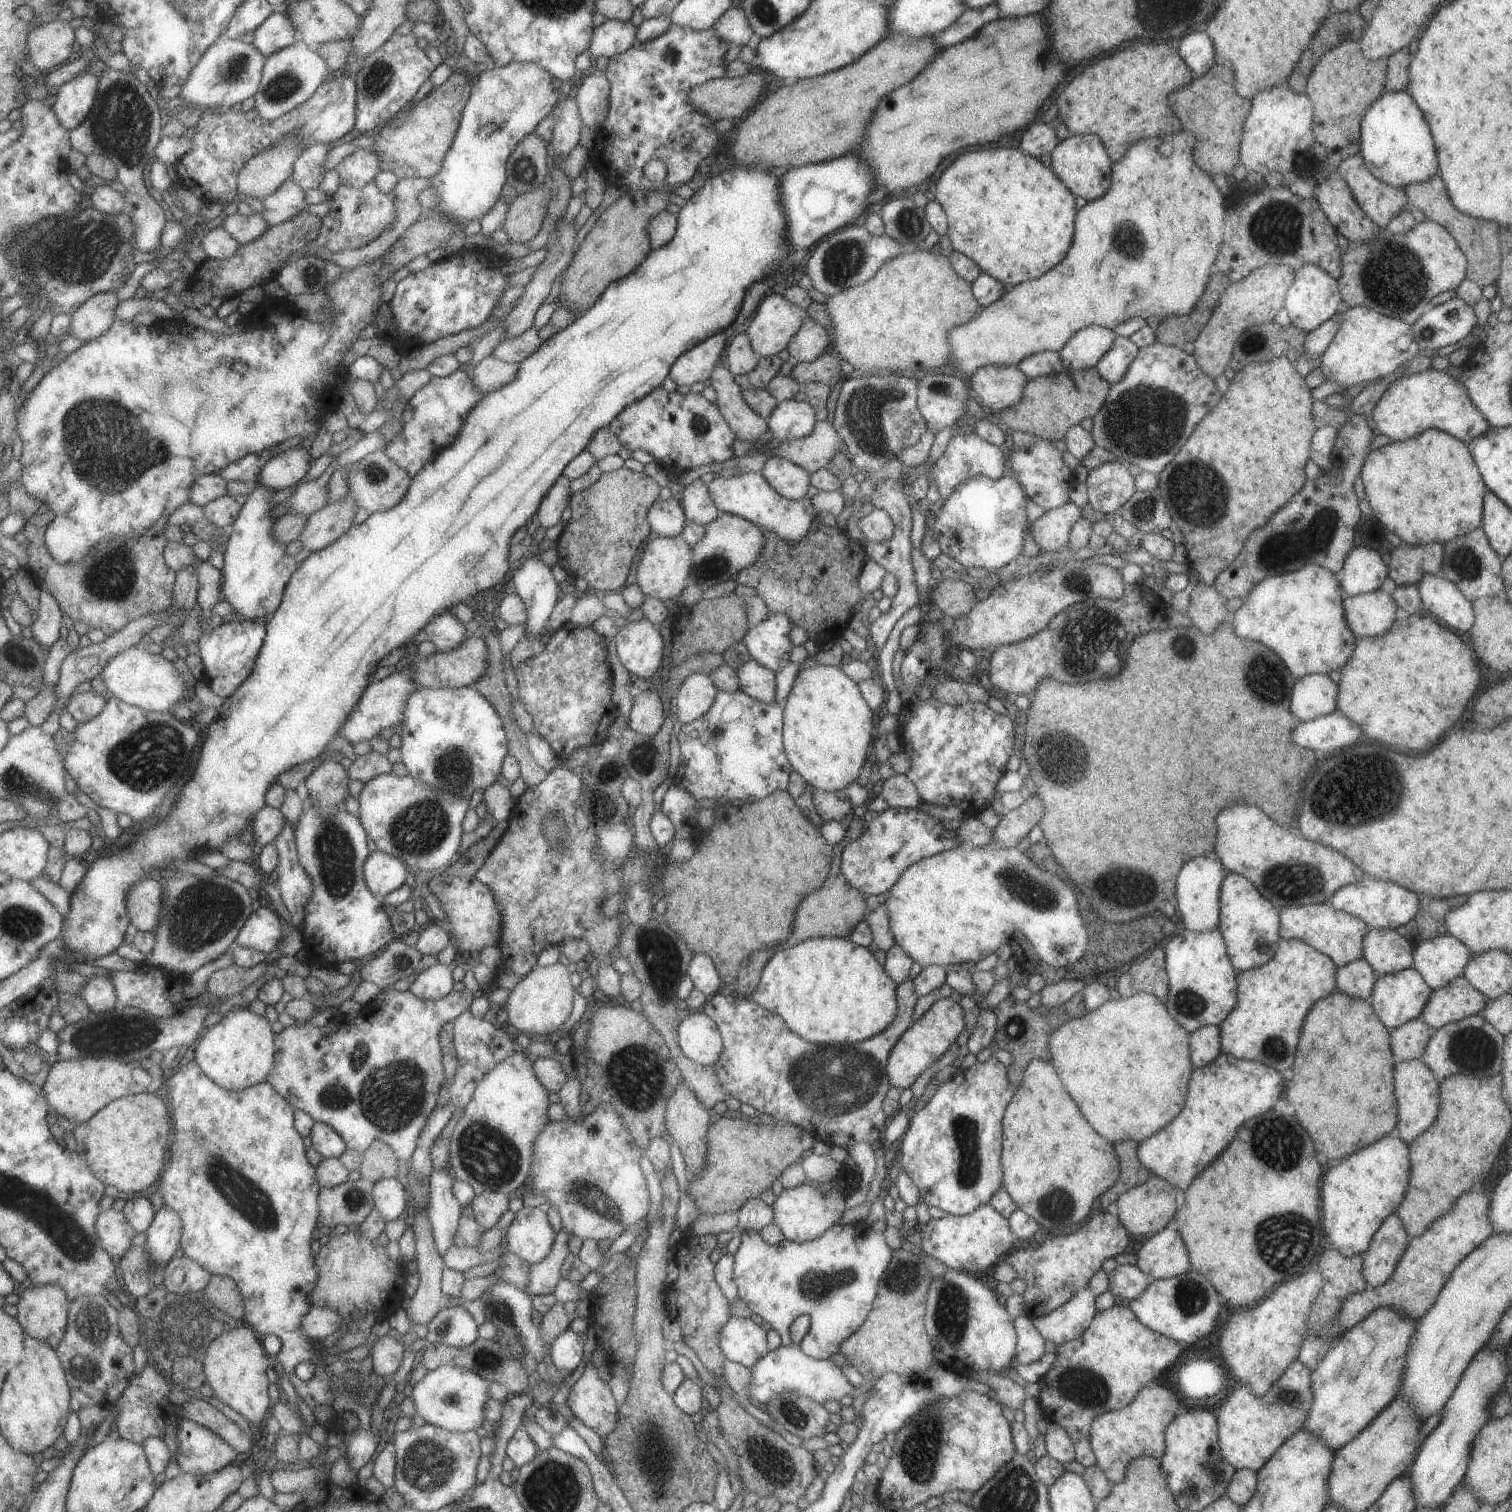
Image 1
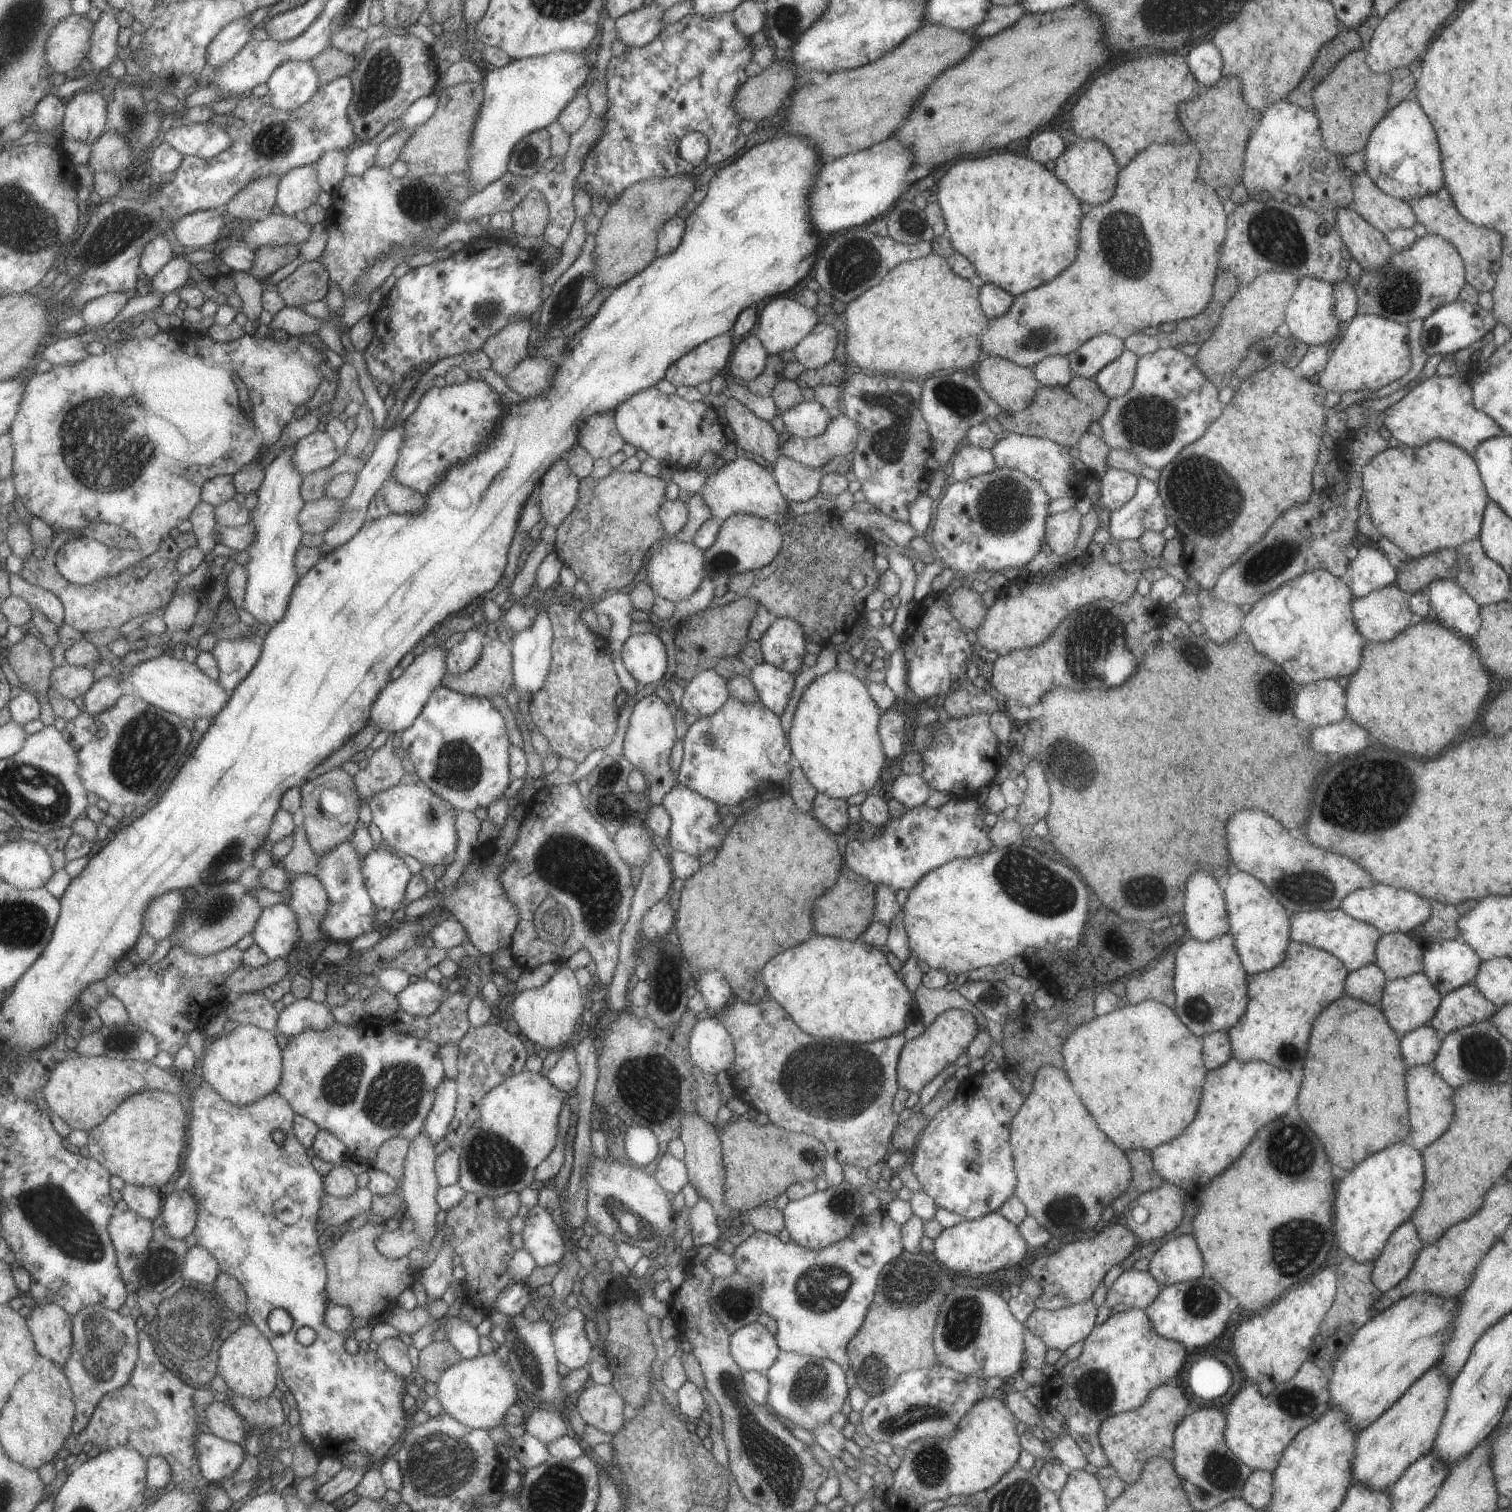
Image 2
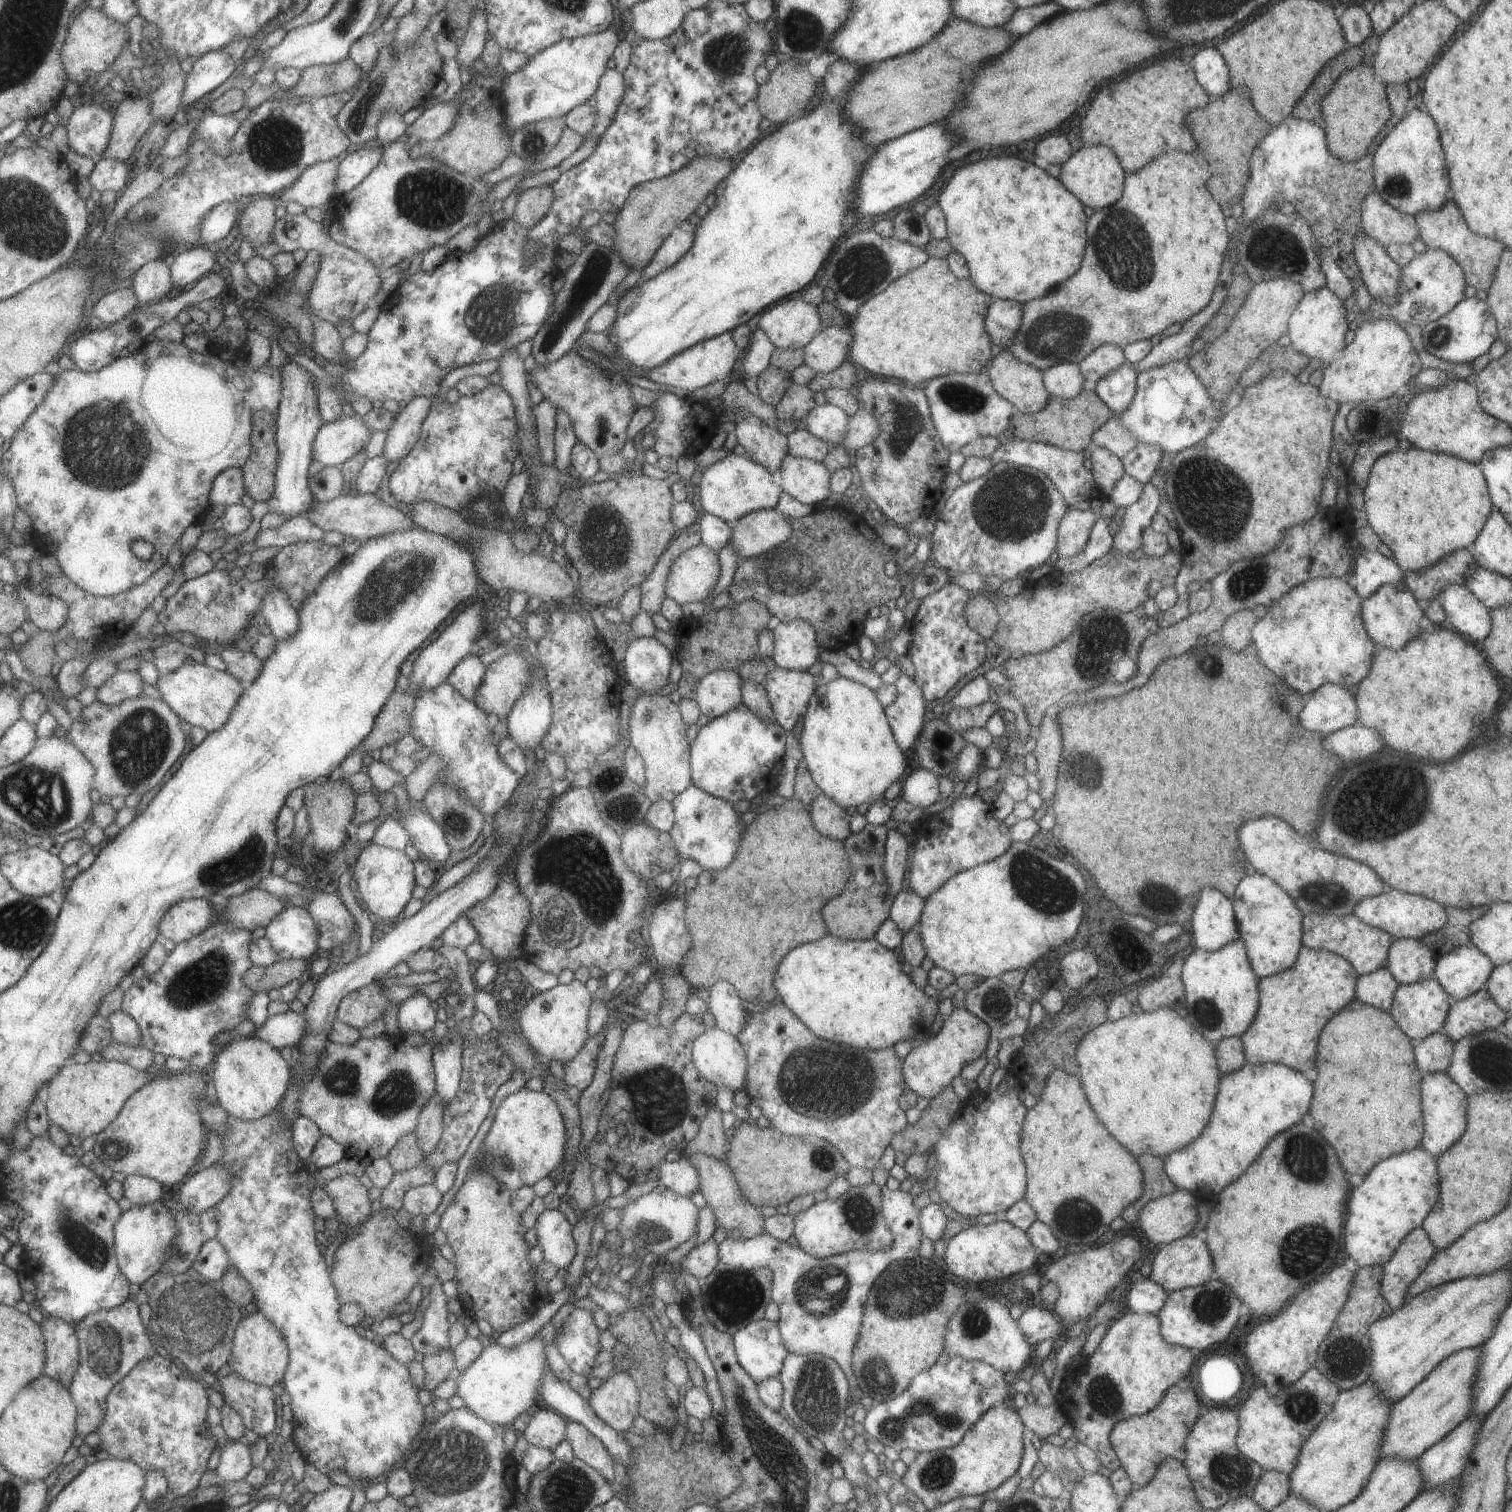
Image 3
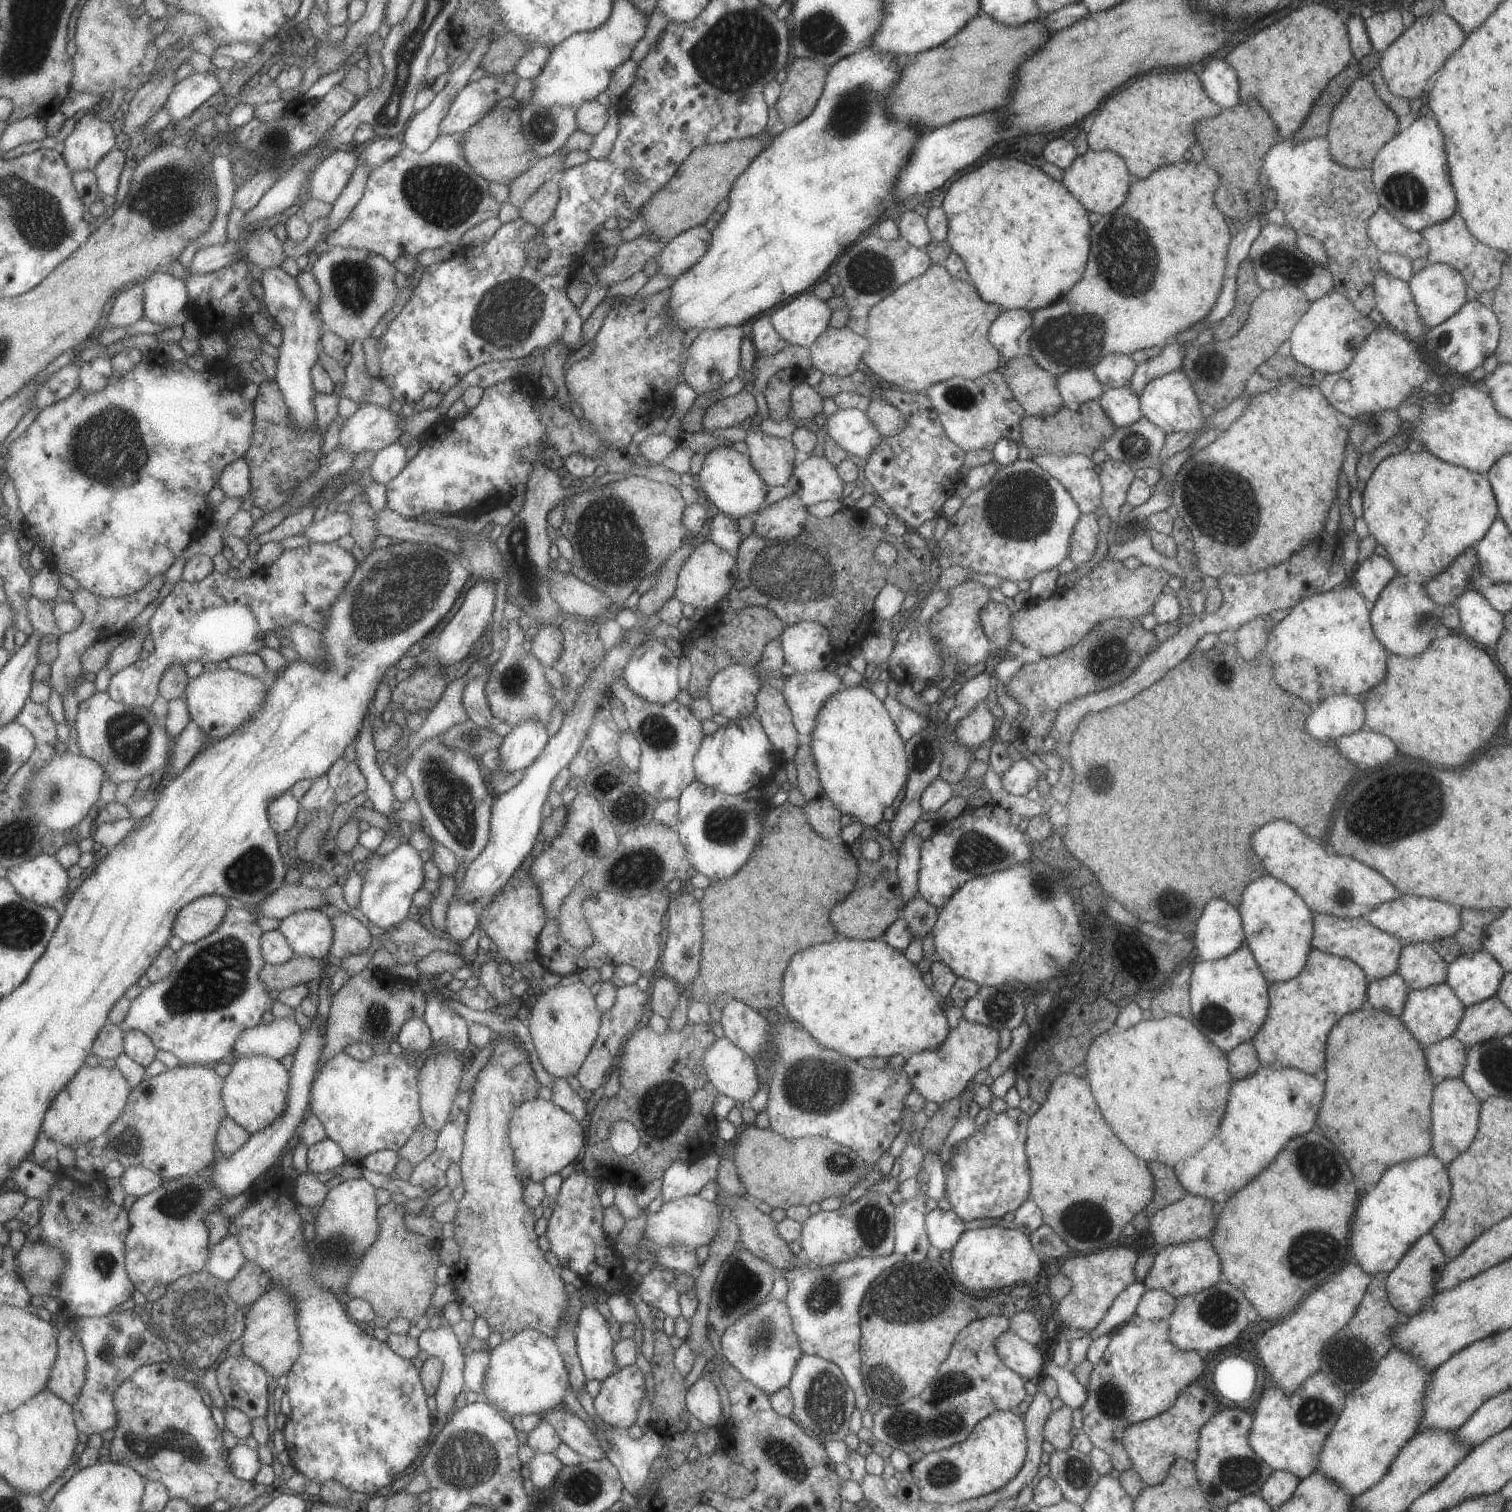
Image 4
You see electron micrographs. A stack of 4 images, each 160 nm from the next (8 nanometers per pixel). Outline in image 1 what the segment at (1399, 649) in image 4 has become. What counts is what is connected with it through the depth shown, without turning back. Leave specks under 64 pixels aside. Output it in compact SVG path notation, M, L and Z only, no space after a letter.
M1373 590L1366 594L1354 596L1343 596L1342 606L1345 623L1354 637L1371 637L1386 634L1391 628L1391 624L1401 616L1395 602L1391 600L1391 596L1387 592L1383 592L1383 590Z

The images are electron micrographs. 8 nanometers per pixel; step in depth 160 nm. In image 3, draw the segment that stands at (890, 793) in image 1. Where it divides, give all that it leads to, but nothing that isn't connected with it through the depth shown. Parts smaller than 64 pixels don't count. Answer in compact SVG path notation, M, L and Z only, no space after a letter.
M927 769L908 770L901 783L899 797L913 806L935 808L942 801L937 786L937 775Z

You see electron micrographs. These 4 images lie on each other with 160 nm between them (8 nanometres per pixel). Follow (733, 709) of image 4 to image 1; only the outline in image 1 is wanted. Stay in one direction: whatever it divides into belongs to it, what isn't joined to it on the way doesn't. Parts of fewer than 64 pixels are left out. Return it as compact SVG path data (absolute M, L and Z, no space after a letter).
M698 672L687 676L672 700L675 720L685 724L702 716L713 704L717 692L709 675Z

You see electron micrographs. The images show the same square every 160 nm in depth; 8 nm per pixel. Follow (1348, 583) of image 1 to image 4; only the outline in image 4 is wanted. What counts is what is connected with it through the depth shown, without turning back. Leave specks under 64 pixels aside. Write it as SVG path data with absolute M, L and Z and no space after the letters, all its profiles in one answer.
M1374 553L1359 564L1353 578L1355 588L1369 604L1378 597L1381 589L1397 574L1392 562L1388 558Z

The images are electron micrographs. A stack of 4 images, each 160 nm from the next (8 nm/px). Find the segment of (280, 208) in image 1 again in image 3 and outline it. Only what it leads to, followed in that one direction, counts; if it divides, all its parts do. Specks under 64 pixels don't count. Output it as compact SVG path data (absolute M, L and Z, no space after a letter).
M339 156L333 160L317 161L309 165L297 182L283 190L280 201L285 204L297 202L305 209L324 208L335 195L333 180L337 176L337 164L341 162L341 158L342 156Z

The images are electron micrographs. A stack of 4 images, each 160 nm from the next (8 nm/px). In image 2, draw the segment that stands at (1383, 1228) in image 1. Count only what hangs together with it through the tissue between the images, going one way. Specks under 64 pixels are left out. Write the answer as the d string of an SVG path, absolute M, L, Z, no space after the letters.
M1402 1222L1387 1239L1381 1254L1374 1260L1371 1280L1382 1293L1391 1290L1411 1270L1422 1242L1414 1224Z

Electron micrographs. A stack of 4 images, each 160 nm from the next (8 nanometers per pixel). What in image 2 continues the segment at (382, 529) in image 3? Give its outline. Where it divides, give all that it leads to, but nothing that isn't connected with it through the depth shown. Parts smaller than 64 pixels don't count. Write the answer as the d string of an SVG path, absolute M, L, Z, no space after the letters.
M321 498L317 501L305 502L299 514L299 522L304 533L320 534L339 518L341 502L333 498Z

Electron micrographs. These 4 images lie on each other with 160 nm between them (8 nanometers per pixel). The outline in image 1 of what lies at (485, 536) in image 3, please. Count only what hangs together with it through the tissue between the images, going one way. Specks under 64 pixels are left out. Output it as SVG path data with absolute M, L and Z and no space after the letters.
M382 450L365 454L360 460L344 465L342 468L345 467L348 467L345 481L346 495L353 498L357 510L361 509L369 514L388 510L391 506L399 504L409 487L409 474L403 468L399 468Z

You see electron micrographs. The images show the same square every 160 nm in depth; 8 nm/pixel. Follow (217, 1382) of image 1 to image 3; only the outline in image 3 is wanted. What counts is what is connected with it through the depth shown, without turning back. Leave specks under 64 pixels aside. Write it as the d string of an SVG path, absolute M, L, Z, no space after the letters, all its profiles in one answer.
M258 1310L249 1316L245 1315L235 1334L233 1355L229 1364L231 1371L243 1376L243 1380L277 1389L285 1379L289 1362L291 1362L291 1354L281 1330Z

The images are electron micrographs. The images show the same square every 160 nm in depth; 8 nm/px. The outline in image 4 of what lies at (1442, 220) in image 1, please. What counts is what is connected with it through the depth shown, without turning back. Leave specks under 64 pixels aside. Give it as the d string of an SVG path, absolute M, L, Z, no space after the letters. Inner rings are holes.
M1455 211L1446 221L1425 227L1420 230L1421 236L1428 245L1428 263L1445 263L1458 270L1464 278L1467 288L1471 288L1476 293L1482 290L1494 292L1500 283L1500 268L1505 260L1506 254L1503 251L1492 249L1490 246L1481 244L1476 238L1471 236L1467 230L1463 217ZM1477 268L1487 268L1487 278L1477 278L1475 270Z

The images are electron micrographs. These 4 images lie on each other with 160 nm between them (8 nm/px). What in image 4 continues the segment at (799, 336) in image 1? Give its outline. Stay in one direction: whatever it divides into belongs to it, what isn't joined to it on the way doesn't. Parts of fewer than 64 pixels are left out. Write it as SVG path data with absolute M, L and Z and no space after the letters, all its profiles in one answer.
M828 327L809 348L812 367L823 375L849 376L858 368L867 340L848 330Z

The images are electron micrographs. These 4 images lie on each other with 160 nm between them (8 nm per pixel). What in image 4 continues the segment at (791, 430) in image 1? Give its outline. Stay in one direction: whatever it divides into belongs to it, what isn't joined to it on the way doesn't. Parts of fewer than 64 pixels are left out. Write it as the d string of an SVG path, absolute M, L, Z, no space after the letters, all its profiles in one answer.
M837 409L833 414L821 417L820 423L826 435L858 463L867 460L871 450L884 440L869 418L865 418L865 413L856 409Z

